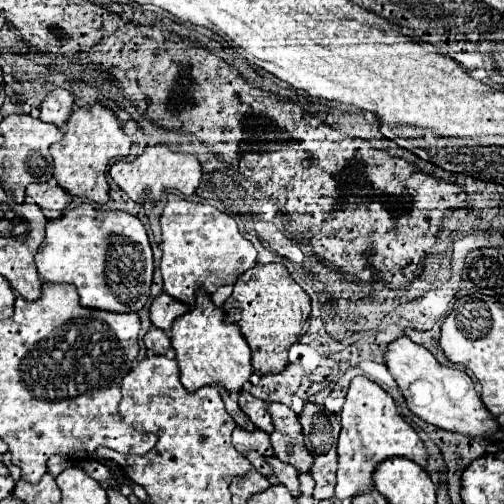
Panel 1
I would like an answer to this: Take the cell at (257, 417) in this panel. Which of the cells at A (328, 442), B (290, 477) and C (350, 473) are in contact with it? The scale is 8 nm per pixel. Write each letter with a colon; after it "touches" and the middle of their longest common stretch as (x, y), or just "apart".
A: apart
B: apart
C: apart

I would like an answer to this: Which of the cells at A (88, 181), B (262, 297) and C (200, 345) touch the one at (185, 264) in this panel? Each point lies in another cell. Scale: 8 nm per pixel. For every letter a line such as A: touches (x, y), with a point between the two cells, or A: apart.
A: apart
B: touches (244, 271)
C: touches (197, 292)

